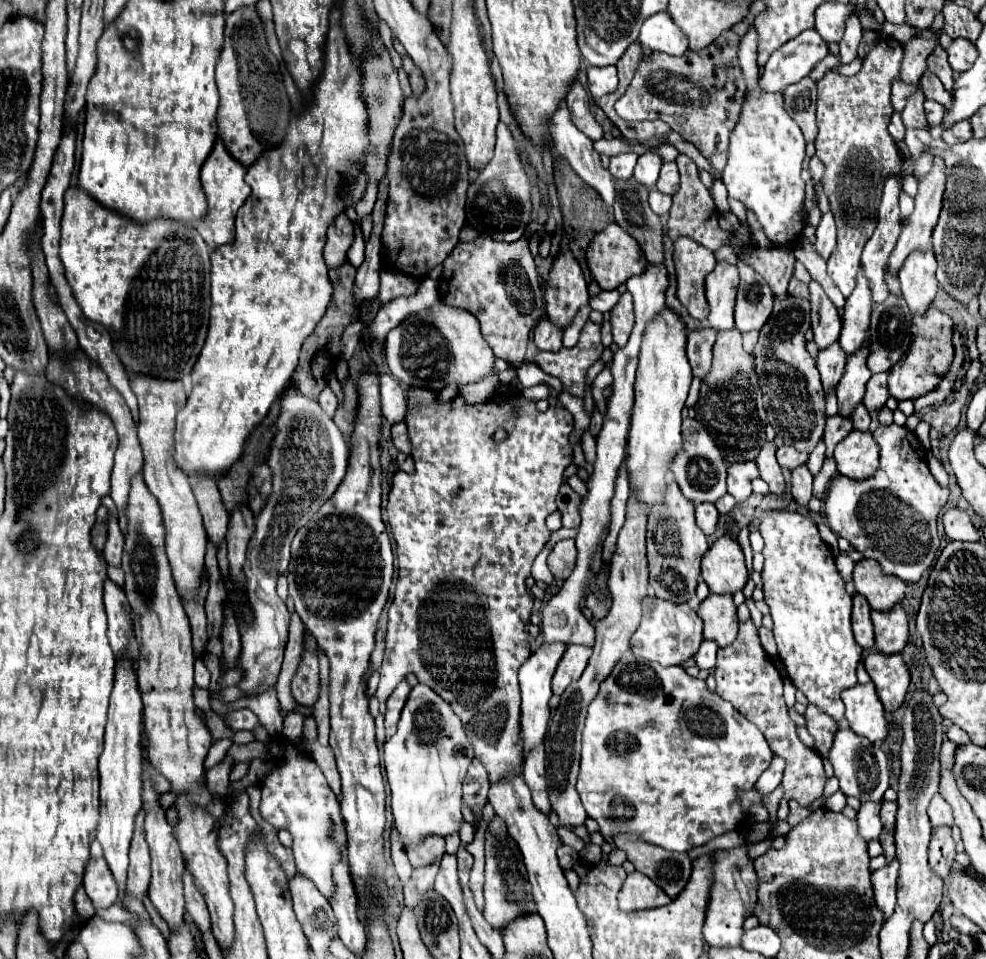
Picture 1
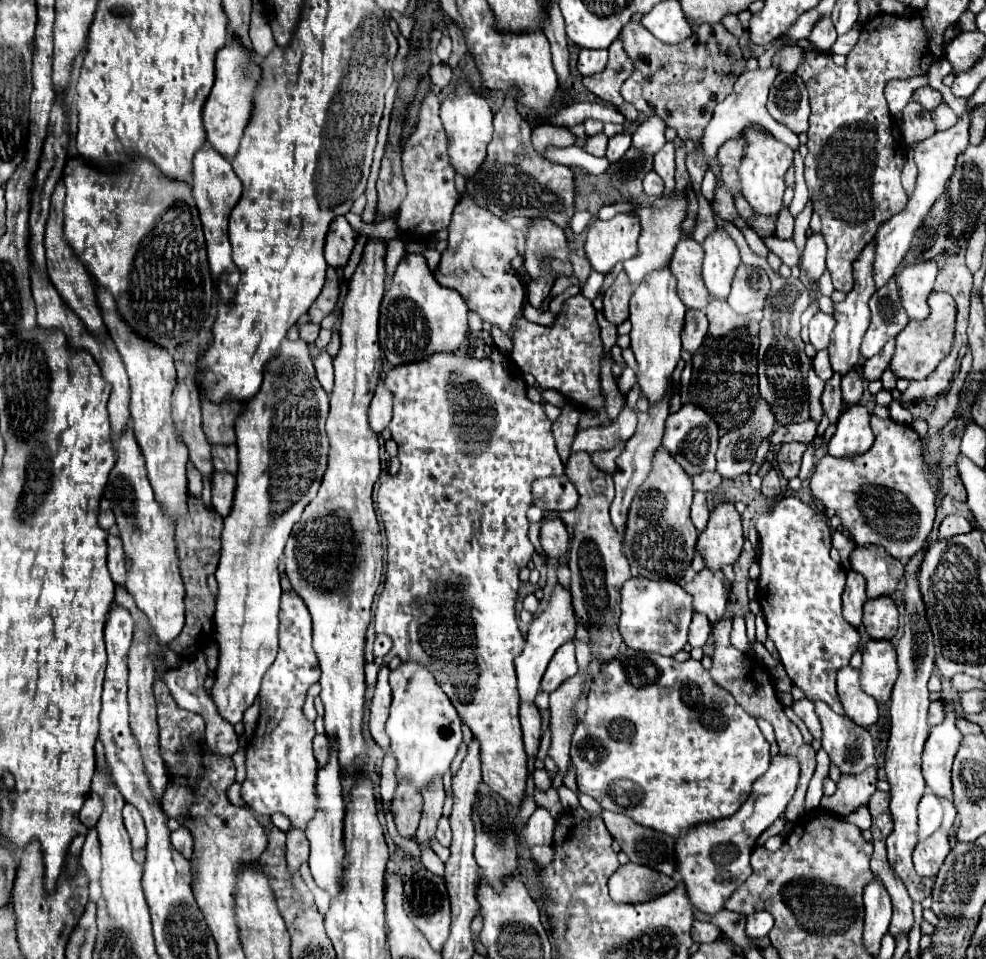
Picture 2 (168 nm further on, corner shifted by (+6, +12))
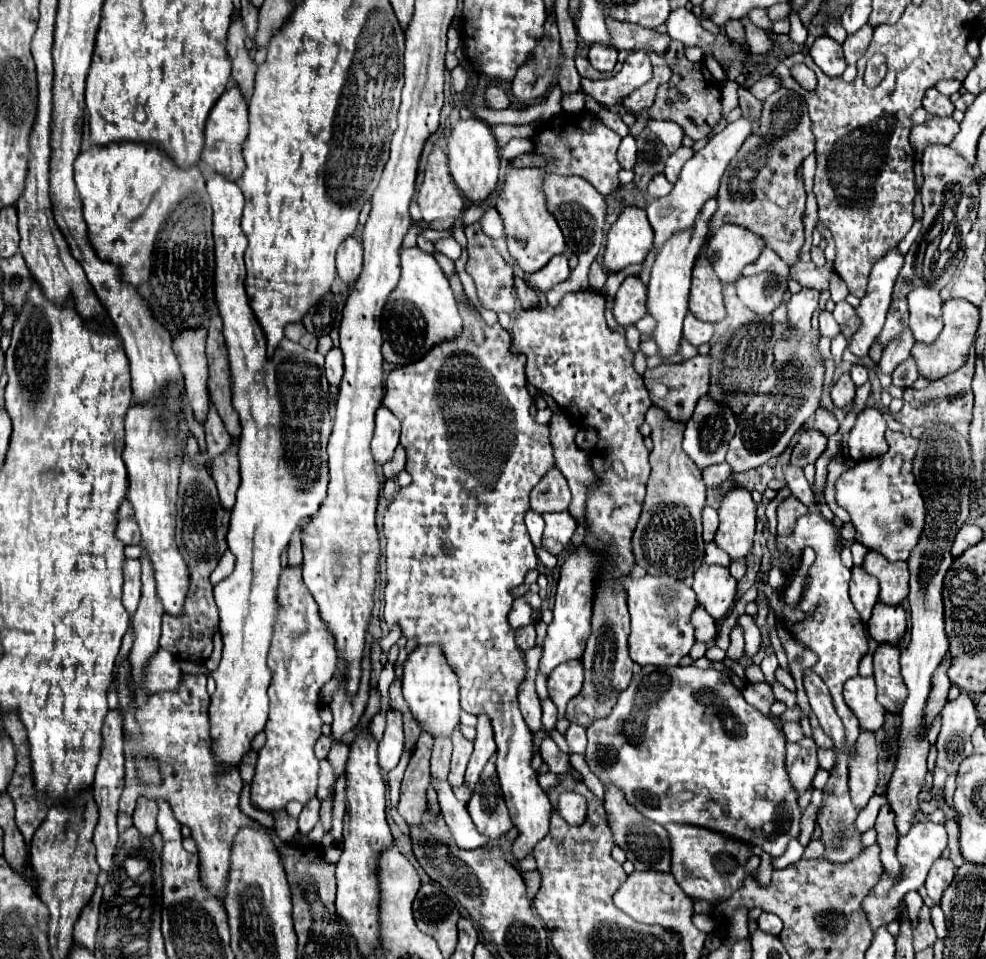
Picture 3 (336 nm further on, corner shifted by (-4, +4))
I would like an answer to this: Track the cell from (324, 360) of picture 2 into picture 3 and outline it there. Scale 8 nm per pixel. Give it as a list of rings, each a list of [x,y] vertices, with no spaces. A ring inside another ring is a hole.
[[[334,346],[328,354],[326,354],[326,378],[330,384],[338,386],[340,380],[342,380],[342,374],[344,374],[344,366],[342,366],[342,352],[338,346]]]

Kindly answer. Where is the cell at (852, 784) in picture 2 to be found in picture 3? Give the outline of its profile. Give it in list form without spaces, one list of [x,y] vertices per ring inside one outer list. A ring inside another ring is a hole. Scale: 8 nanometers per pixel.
[[[862,730],[856,744],[856,758],[850,762],[850,796],[858,810],[862,810],[876,788],[876,742],[874,734]]]

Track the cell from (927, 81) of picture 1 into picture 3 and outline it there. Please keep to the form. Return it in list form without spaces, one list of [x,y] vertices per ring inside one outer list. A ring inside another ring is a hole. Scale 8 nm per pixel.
[[[930,118],[920,126],[912,128],[910,134],[910,142],[912,148],[922,152],[926,146],[930,144],[942,144],[948,146],[948,142],[952,142],[952,138],[958,134],[958,124],[954,122],[954,118]]]

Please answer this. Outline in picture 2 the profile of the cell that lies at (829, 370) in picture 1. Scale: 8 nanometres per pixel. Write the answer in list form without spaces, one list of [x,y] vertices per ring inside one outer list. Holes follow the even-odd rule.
[[[816,312],[814,318],[810,320],[810,344],[816,350],[824,350],[830,346],[830,334],[834,330],[836,322],[832,314],[824,314],[824,312]]]

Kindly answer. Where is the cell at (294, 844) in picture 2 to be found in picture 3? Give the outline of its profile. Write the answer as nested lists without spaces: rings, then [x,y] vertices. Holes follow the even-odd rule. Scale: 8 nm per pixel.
[[[312,798],[312,802],[308,802],[304,806],[304,810],[300,812],[300,818],[298,818],[300,834],[308,834],[316,826],[316,822],[318,822],[318,808],[320,808],[320,800],[318,798]]]

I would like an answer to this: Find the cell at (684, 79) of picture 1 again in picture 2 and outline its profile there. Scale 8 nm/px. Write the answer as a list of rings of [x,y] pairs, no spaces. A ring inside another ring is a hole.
[[[628,22],[620,38],[634,64],[634,74],[622,84],[622,98],[642,114],[660,116],[684,142],[692,140],[698,146],[714,106],[730,94],[738,76],[746,70],[738,38],[734,38],[722,22],[702,24],[688,40],[674,46],[660,42],[636,22]]]

